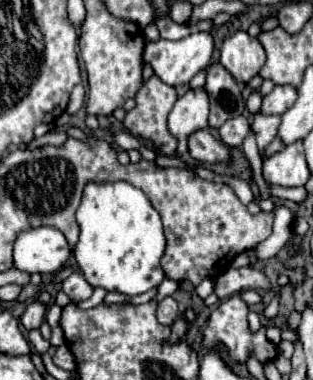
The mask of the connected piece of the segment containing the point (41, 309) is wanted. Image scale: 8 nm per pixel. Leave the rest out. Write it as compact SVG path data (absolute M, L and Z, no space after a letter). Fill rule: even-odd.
M34 299L30 305L28 305L28 309L24 311L24 315L22 315L22 325L26 327L26 329L38 329L42 323L44 323L44 317L46 317L46 305L44 303L40 303L38 299Z

